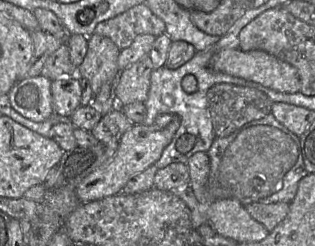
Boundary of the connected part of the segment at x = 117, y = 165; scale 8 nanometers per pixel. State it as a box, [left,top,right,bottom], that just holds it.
[76,114,180,203]

